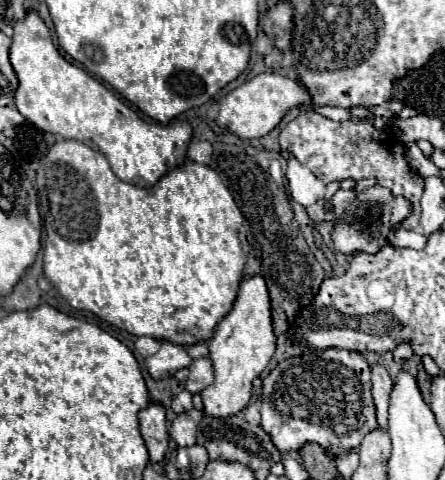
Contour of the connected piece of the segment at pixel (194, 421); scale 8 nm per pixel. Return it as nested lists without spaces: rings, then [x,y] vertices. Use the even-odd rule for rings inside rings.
[[[192,408],[188,412],[178,414],[168,432],[178,446],[192,446],[196,442],[196,430],[200,420],[202,420],[202,412]]]

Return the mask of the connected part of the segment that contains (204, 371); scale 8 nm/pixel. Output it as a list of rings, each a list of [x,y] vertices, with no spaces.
[[[198,358],[190,366],[190,376],[186,380],[186,390],[190,394],[202,392],[206,386],[212,384],[212,380],[214,380],[214,374],[212,374],[210,358]]]

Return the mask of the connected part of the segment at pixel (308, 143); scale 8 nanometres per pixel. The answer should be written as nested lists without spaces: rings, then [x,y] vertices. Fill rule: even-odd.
[[[364,106],[352,108],[350,120],[344,122],[334,122],[314,110],[308,110],[282,128],[280,148],[292,154],[302,166],[306,166],[316,178],[320,178],[326,184],[346,178],[352,180],[374,178],[376,184],[388,188],[392,196],[402,196],[412,204],[410,216],[404,218],[396,228],[416,230],[420,226],[420,214],[422,214],[420,198],[424,194],[424,178],[410,168],[406,160],[406,148],[398,140],[398,136],[390,128],[384,130],[376,128],[372,122],[368,122],[370,118],[374,118],[374,114]]]

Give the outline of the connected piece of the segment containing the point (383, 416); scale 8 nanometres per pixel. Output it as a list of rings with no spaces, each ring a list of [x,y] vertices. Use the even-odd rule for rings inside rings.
[[[372,366],[372,396],[376,404],[376,418],[380,428],[388,428],[388,402],[394,382],[382,366]]]

